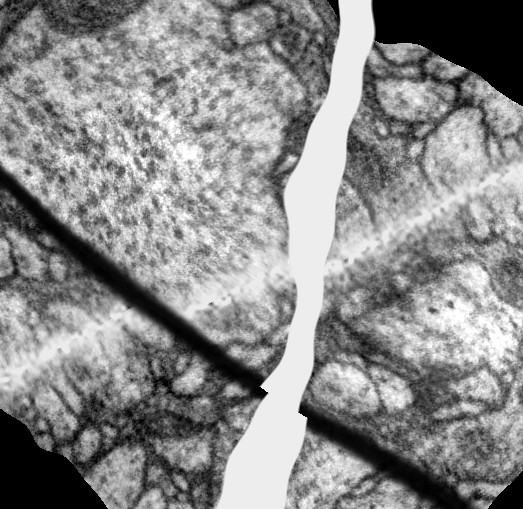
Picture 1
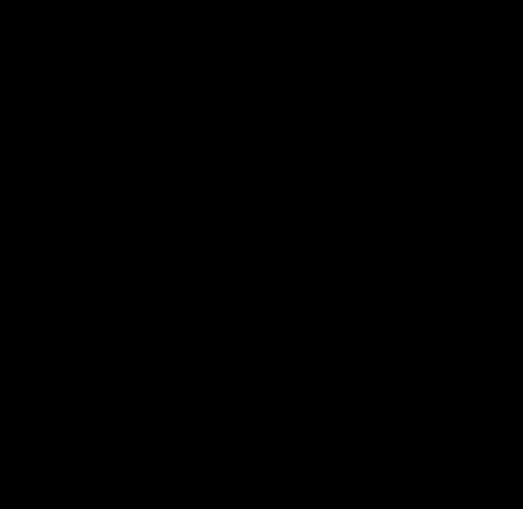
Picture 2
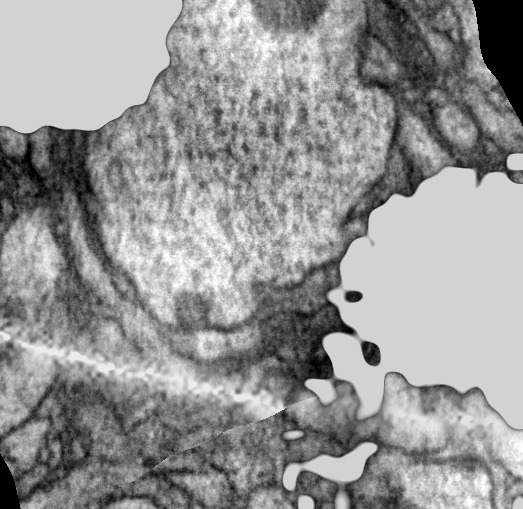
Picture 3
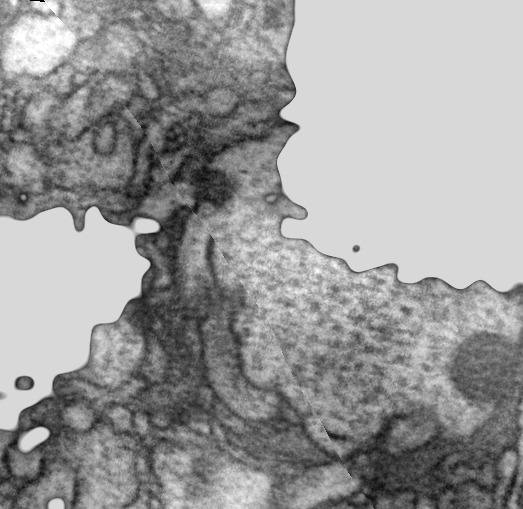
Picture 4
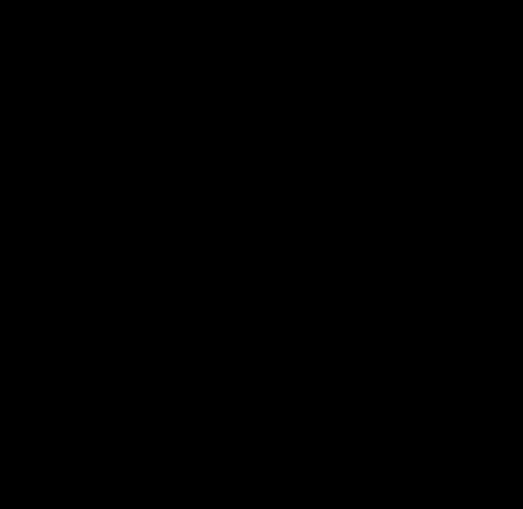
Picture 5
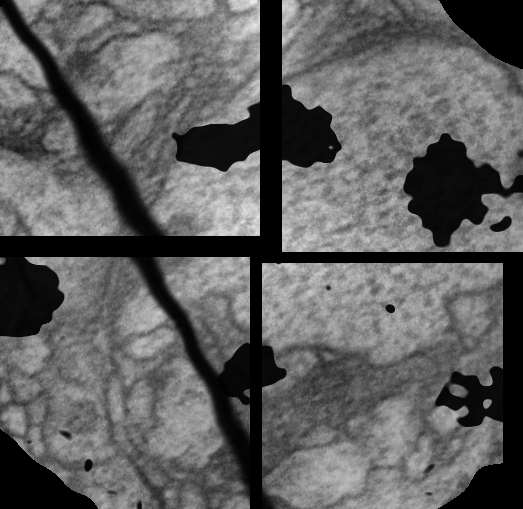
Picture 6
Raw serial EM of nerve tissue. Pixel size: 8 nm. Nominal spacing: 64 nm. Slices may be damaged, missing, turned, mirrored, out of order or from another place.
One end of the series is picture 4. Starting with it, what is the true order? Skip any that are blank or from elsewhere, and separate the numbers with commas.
4, 3, 6, 1

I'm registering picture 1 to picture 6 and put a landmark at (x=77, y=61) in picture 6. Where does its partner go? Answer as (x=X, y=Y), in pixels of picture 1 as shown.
(x=93, y=411)

